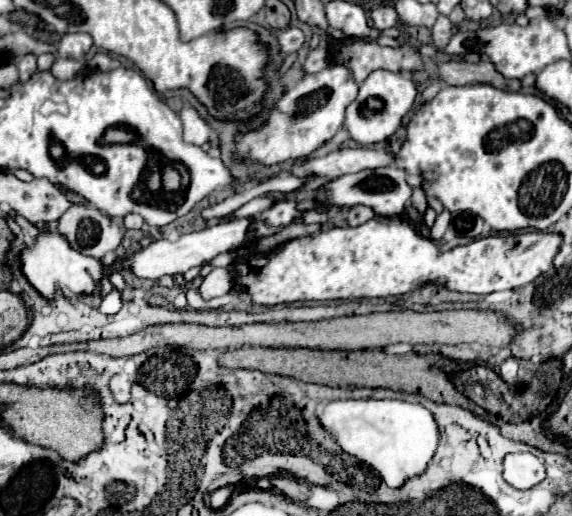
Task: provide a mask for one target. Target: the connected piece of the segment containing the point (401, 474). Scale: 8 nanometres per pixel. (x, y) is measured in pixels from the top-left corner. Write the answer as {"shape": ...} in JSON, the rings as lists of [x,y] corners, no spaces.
{"shape":[[[331,400],[317,410],[317,420],[343,452],[377,470],[391,488],[401,488],[407,480],[421,476],[439,444],[435,416],[425,406],[405,400]]]}

